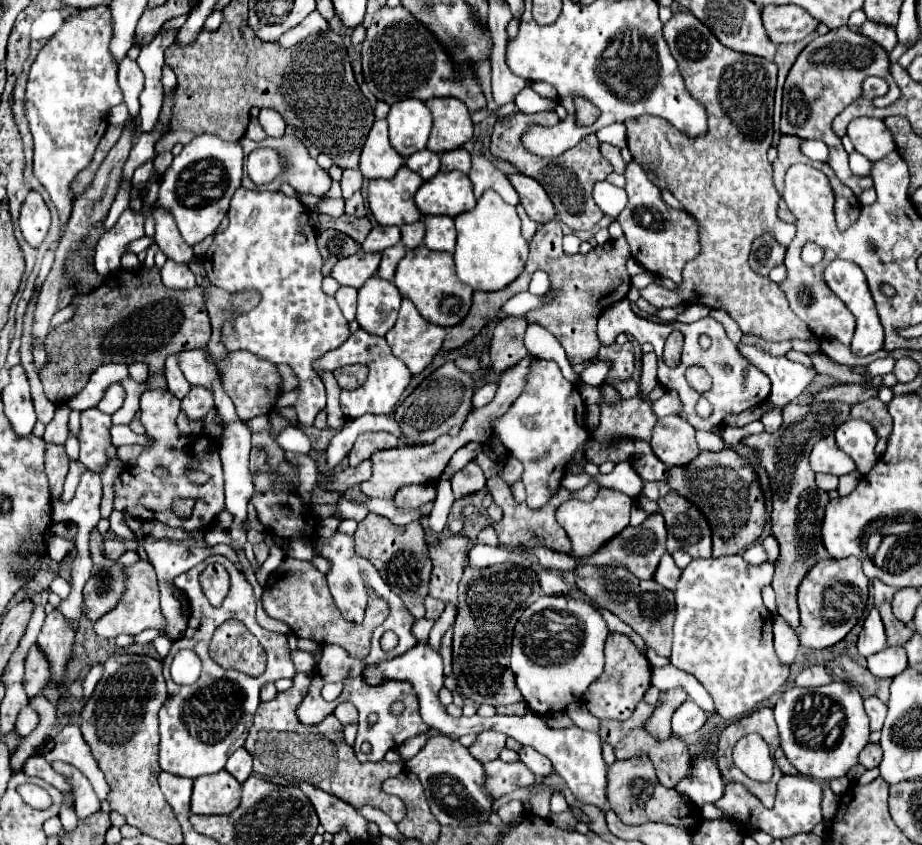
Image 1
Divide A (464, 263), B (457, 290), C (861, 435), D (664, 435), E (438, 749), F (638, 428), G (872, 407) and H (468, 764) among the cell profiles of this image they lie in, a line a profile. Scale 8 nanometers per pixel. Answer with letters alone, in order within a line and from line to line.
A
B
C
D
E H
F
G

